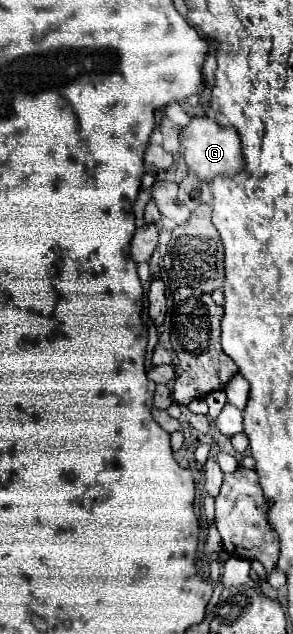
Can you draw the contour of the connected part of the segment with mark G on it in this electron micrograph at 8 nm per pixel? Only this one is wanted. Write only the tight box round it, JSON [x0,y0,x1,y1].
[180,118,246,182]

